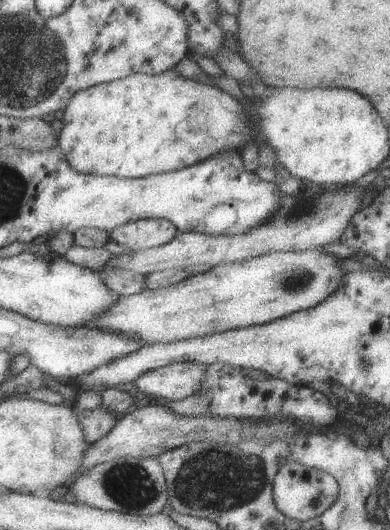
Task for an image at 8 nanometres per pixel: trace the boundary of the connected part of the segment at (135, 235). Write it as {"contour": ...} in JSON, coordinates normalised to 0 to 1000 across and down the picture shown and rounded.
{"contour":[[[356,413],[282,436],[285,449],[341,474],[374,474],[436,458],[464,438],[428,413]]]}

